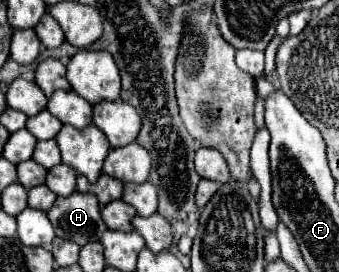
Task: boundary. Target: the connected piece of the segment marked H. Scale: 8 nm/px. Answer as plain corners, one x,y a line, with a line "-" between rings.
75,191
69,197
57,197
47,215
53,223
55,235
73,241
79,247
99,241
107,229
99,213
97,197
89,193

